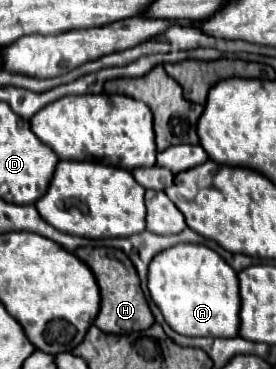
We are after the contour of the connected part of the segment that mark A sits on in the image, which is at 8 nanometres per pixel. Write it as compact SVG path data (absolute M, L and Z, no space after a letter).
M180 243L158 253L148 267L148 291L166 323L186 337L236 337L240 295L234 269L210 247Z

